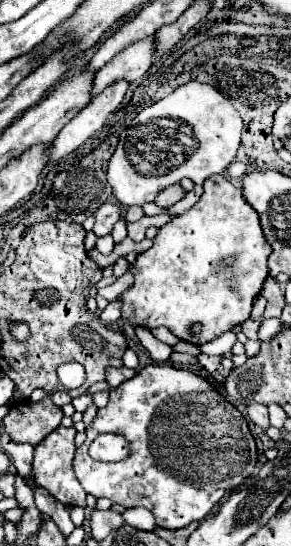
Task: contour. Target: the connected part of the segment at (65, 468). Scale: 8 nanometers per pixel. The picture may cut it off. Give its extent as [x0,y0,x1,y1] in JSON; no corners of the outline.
[32,428,86,506]

